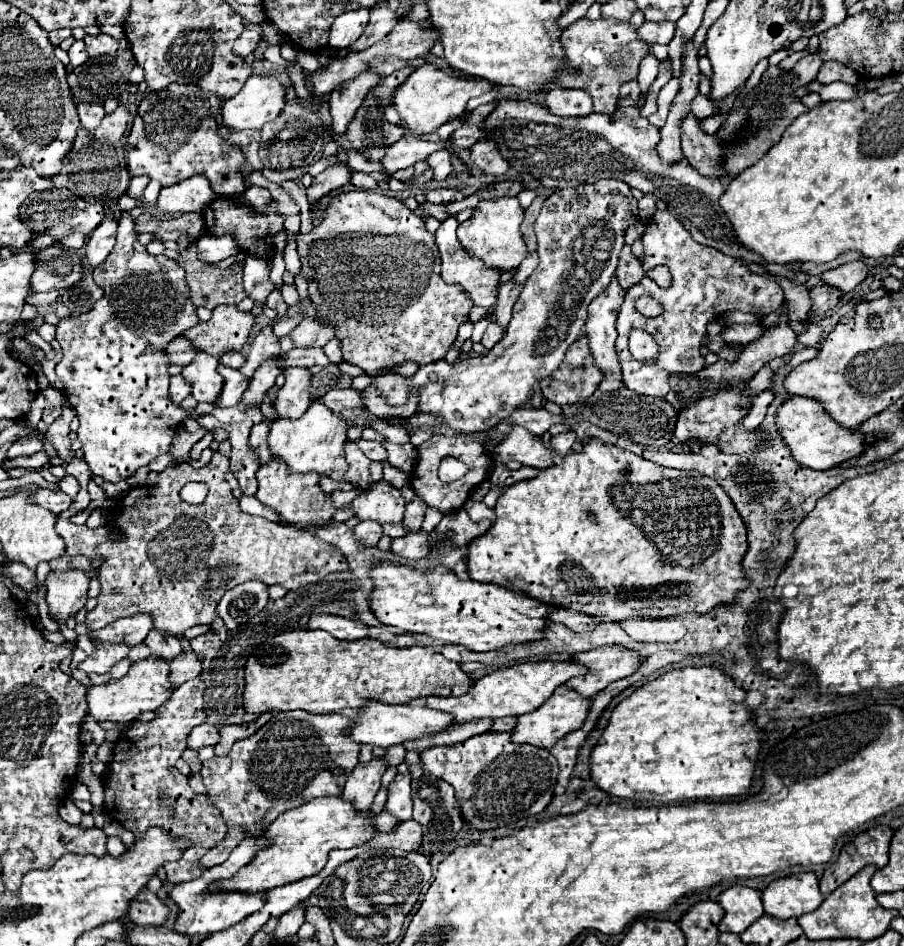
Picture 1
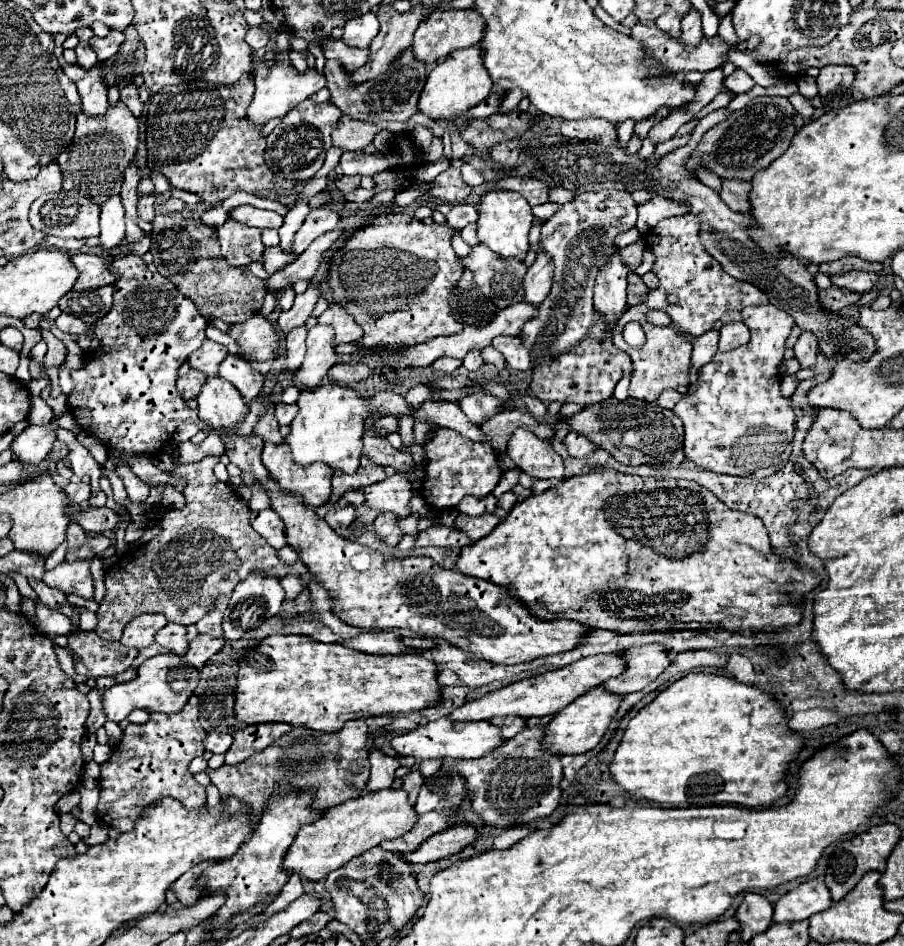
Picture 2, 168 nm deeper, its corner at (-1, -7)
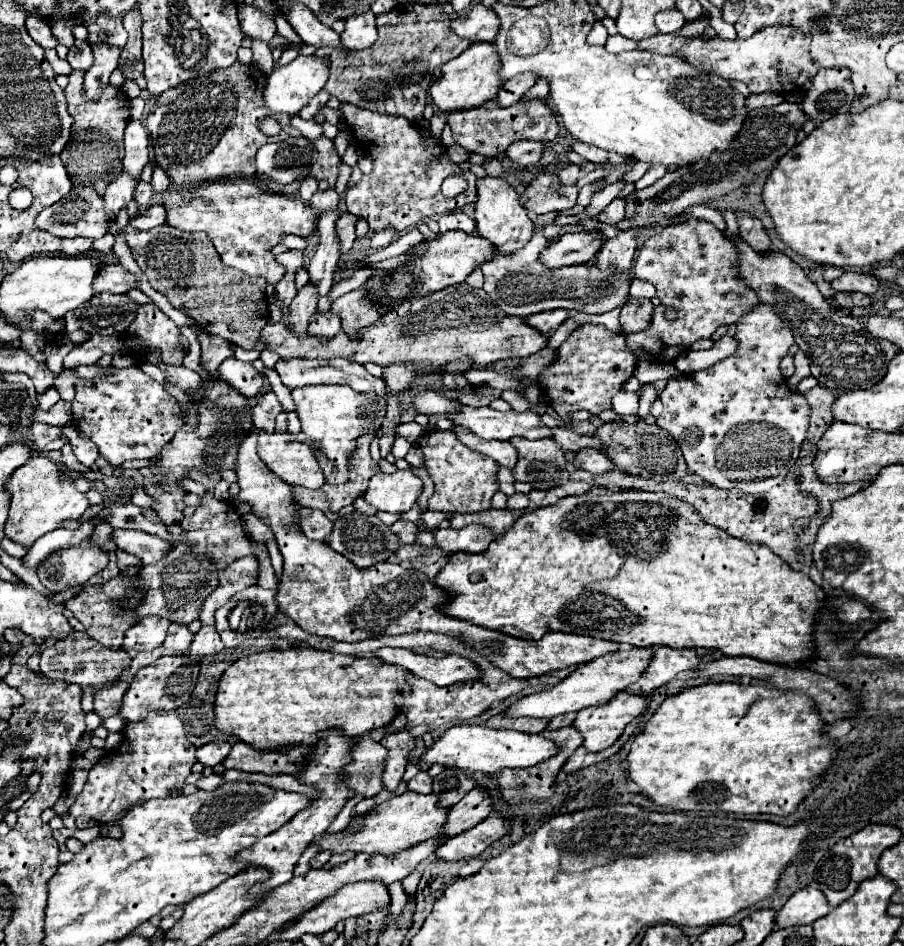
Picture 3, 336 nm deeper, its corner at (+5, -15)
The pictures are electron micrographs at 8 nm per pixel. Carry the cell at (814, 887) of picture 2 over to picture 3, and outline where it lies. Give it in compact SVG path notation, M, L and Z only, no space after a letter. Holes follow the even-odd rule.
M810 886L800 888L790 896L790 900L784 904L784 908L776 916L778 928L798 926L798 924L812 924L814 920L826 916L830 912L826 896Z

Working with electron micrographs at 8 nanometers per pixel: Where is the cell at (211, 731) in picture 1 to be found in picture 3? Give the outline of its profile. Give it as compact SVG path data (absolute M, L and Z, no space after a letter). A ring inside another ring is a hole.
M210 742L198 748L196 760L202 762L204 766L216 766L220 764L230 752L230 742Z

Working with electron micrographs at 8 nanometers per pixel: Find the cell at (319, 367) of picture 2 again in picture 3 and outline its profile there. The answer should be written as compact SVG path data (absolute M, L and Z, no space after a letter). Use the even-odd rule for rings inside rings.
M326 312L326 314L314 314L310 318L310 328L308 334L316 338L326 338L332 340L340 332L340 318Z

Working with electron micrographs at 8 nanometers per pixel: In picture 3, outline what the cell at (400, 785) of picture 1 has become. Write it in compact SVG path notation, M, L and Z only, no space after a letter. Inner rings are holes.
M418 772L410 782L408 790L416 790L420 794L430 794L432 792L432 778L426 772Z

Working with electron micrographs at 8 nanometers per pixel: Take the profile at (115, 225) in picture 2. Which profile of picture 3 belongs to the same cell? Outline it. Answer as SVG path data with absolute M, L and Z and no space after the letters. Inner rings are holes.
M120 172L118 178L112 184L108 184L108 188L104 192L104 210L110 216L110 220L108 220L110 226L114 224L116 214L122 208L126 208L128 202L132 200L134 188L136 188L136 182L130 180L130 176L126 176L126 172Z

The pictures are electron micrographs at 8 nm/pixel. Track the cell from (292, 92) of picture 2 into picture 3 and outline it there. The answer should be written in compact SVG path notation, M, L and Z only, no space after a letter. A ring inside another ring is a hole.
M298 56L294 62L290 62L288 66L282 66L278 70L274 70L268 78L266 78L266 88L262 94L262 102L264 108L268 108L270 112L278 112L278 114L298 114L326 84L328 80L328 64L322 58L314 58L314 56Z

